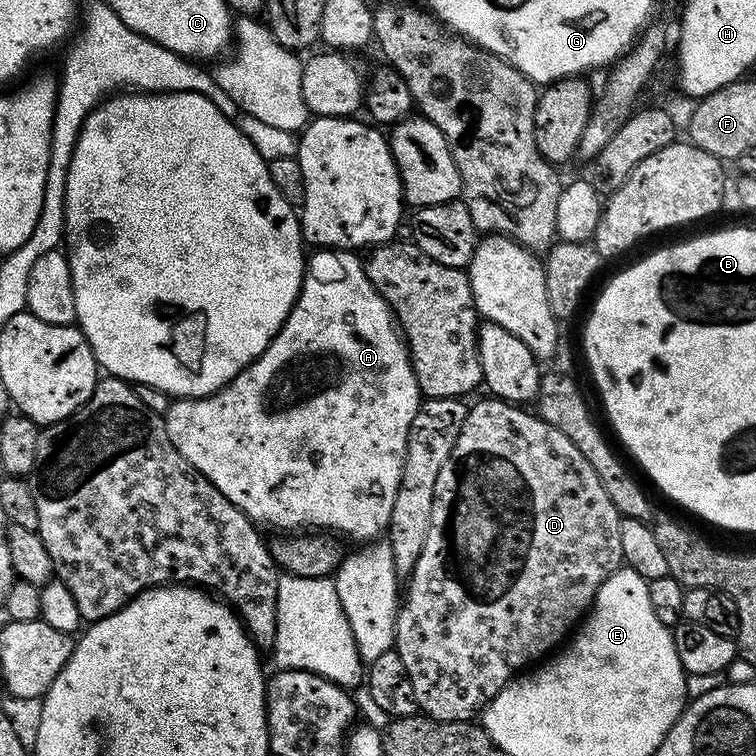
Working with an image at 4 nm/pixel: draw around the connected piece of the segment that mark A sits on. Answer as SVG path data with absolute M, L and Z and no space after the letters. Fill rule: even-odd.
M316 250L313 252L316 253L313 256L311 253L304 265L304 281L300 287L296 305L292 307L290 314L286 318L286 322L276 331L275 338L268 343L266 350L262 350L262 354L258 359L247 364L225 388L220 388L214 395L173 399L169 403L168 411L163 413L164 425L170 434L170 442L174 442L178 454L182 454L182 458L186 458L186 462L190 462L190 466L197 468L211 484L218 486L218 490L222 490L222 494L226 494L226 498L230 498L230 502L234 502L234 506L238 506L238 510L245 512L257 525L265 526L264 524L269 524L272 528L280 528L276 530L323 530L328 534L339 534L341 537L349 536L352 540L360 540L356 542L371 542L387 529L390 522L390 514L394 510L394 498L398 494L398 482L402 478L402 466L406 458L406 438L410 434L410 422L414 422L414 414L418 414L422 397L420 387L416 381L416 375L412 369L412 357L408 355L407 343L402 339L402 333L391 310L388 309L388 303L380 297L378 290L374 290L370 278L366 278L361 257L356 257L359 255L352 250Z

